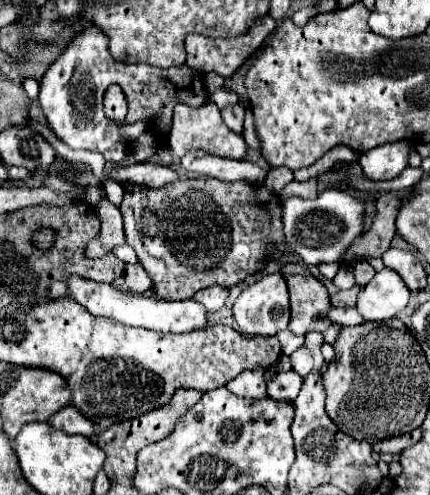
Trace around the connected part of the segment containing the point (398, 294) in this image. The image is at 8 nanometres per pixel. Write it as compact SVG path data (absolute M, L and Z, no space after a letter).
M380 270L358 294L358 312L364 320L394 318L408 304L410 290L394 270Z

